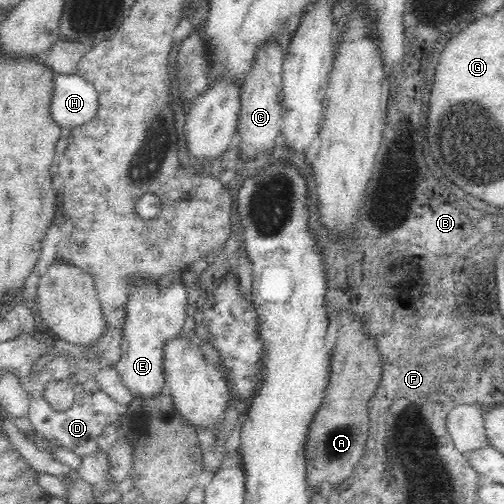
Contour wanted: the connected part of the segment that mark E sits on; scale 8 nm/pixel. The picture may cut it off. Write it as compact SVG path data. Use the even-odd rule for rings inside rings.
M137 281L135 286L137 290L126 304L128 316L122 330L122 353L115 367L121 381L135 398L152 400L167 390L163 363L164 346L170 340L186 334L183 328L190 313L187 309L188 293L183 283L174 283L162 290L157 283L152 287L142 287Z

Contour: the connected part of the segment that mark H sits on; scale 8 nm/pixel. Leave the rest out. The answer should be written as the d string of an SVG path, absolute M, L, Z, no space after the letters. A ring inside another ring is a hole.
M56 74L51 115L62 128L88 124L98 114L100 101L94 85L74 74Z

